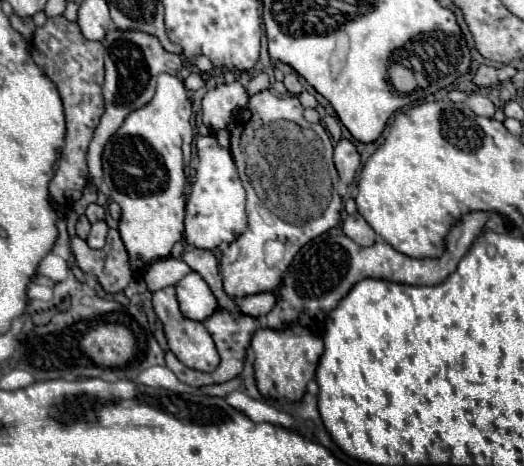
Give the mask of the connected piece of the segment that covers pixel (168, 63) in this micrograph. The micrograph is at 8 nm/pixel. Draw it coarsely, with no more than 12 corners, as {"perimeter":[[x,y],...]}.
{"perimeter":[[142,31],[106,33],[106,111],[88,147],[90,181],[102,149],[132,109],[154,97],[180,55]]}

